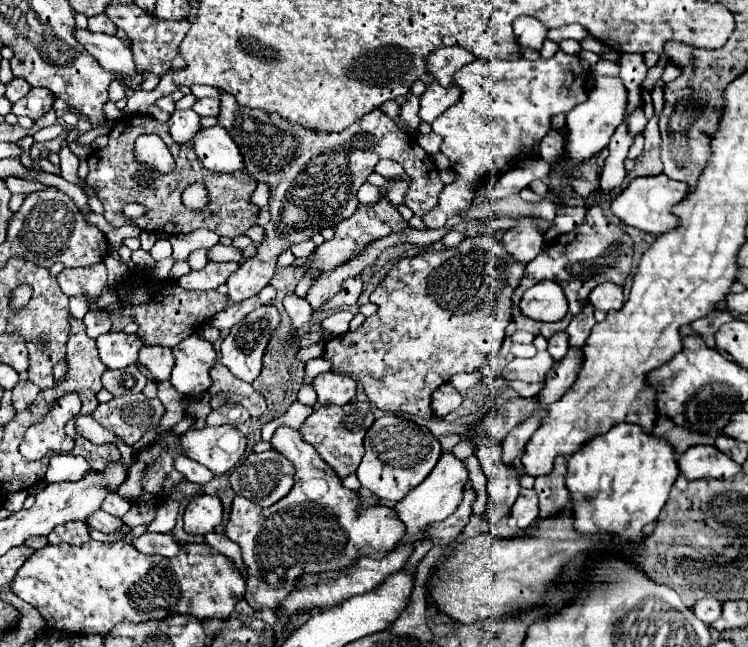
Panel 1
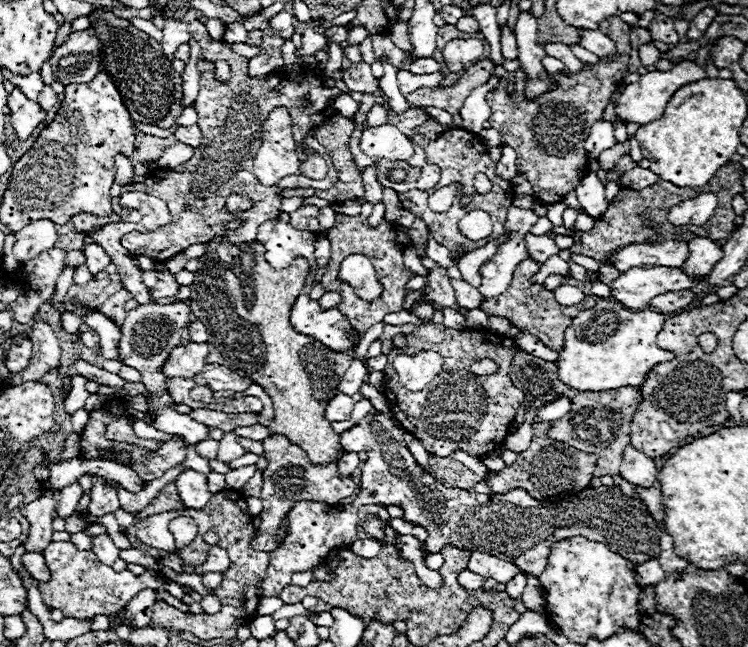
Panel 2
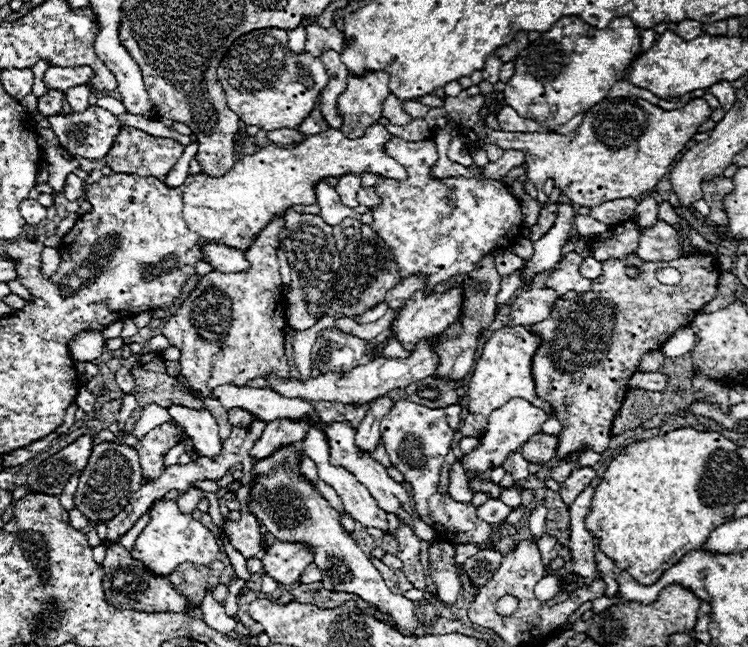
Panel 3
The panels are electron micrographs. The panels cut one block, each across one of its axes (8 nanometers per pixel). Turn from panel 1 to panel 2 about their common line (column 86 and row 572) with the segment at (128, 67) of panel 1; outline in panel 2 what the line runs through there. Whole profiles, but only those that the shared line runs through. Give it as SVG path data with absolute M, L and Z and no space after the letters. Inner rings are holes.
M42 552L22 554L22 564L24 564L24 568L28 568L28 572L32 574L34 580L38 580L38 582L48 582L50 580L50 570L46 566L46 560L44 560Z

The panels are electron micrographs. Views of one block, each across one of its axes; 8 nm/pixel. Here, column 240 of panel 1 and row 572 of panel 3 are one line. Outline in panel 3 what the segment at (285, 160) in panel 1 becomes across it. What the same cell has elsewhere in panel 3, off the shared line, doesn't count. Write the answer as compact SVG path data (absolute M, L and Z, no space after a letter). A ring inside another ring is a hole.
M110 542L106 546L106 558L104 558L104 596L108 604L120 608L120 610L136 610L136 612L186 612L194 606L190 606L188 598L182 596L168 576L156 576L150 572L140 560L134 560L130 552L120 542ZM274 542L270 550L262 556L264 572L272 576L278 584L292 584L300 578L302 570L312 564L312 554L300 544Z

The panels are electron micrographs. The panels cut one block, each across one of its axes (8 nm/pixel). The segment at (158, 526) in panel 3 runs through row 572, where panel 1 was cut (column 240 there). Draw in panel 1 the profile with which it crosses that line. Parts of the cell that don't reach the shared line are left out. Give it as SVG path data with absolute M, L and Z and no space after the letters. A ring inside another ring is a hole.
M220 126L200 128L190 140L194 154L200 162L212 172L234 172L244 170L244 162L240 160L240 150L234 140Z

